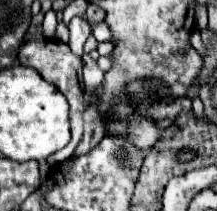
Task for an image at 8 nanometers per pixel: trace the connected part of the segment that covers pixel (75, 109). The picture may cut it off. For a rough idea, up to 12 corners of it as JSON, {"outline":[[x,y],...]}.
{"outline":[[30,40],[18,62],[36,68],[70,104],[72,140],[48,164],[74,156],[84,134],[82,58],[58,40]]}

